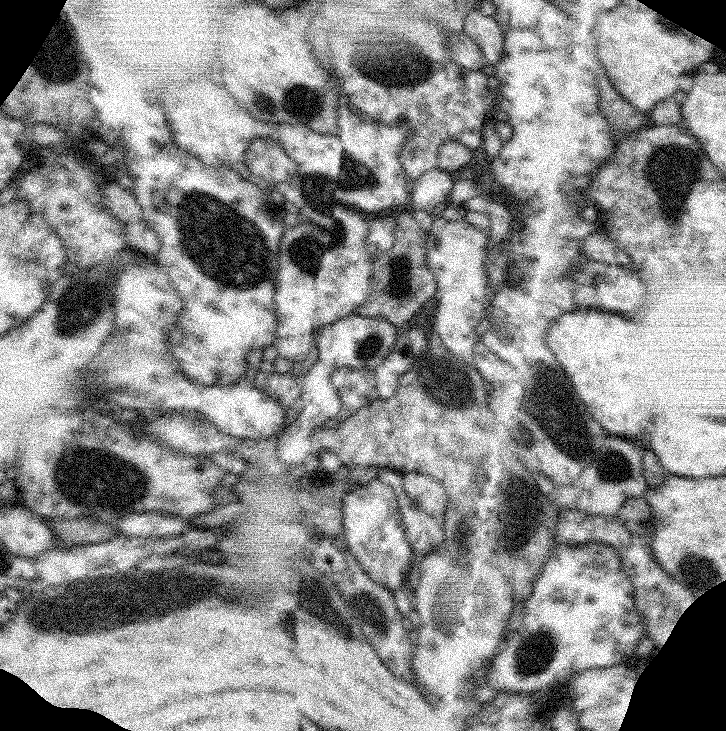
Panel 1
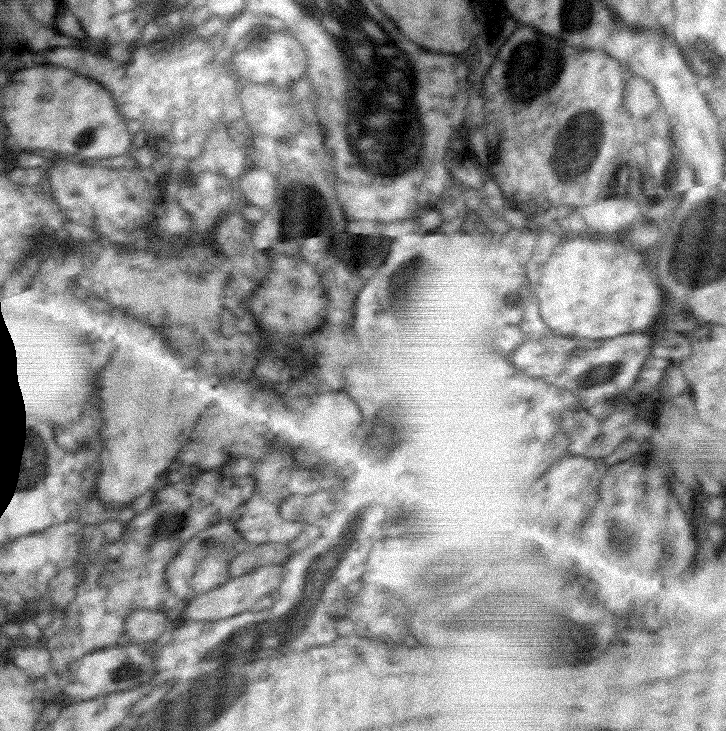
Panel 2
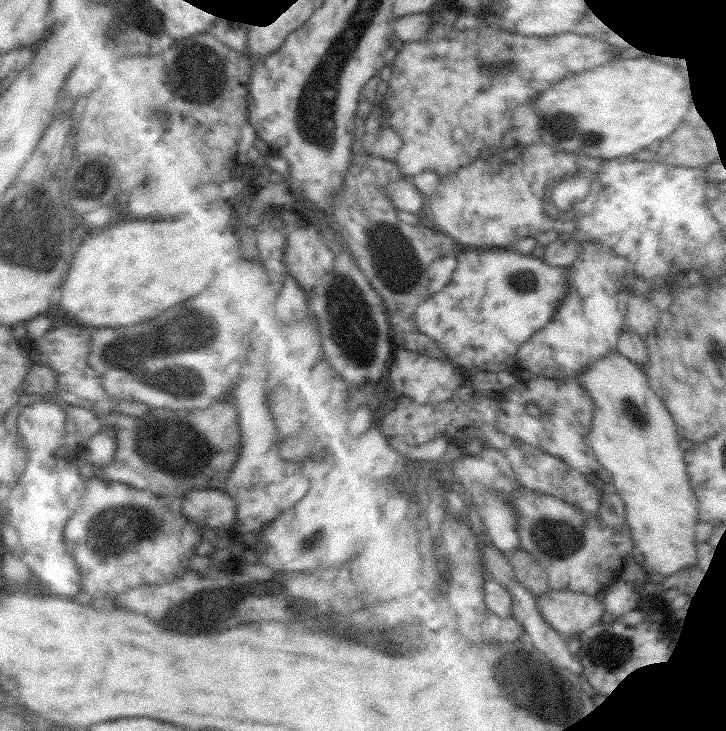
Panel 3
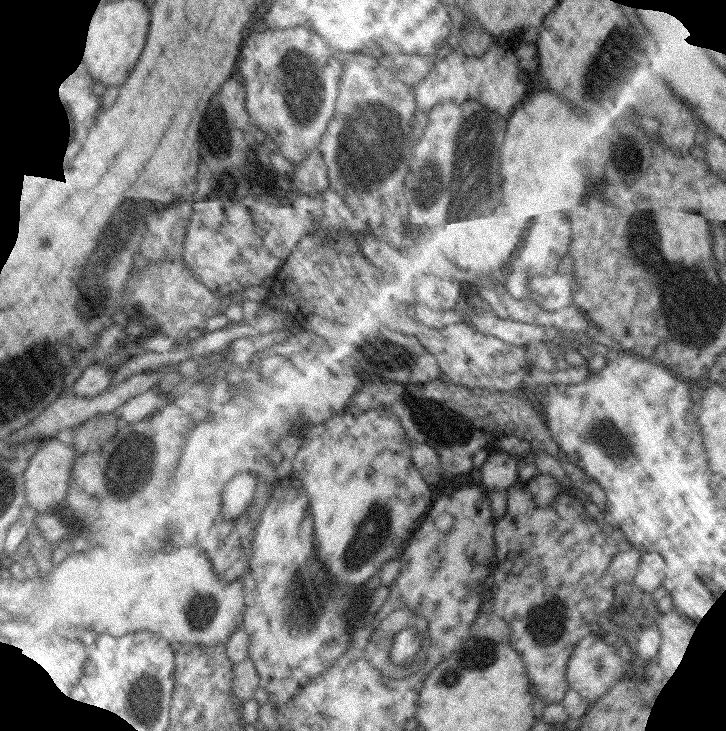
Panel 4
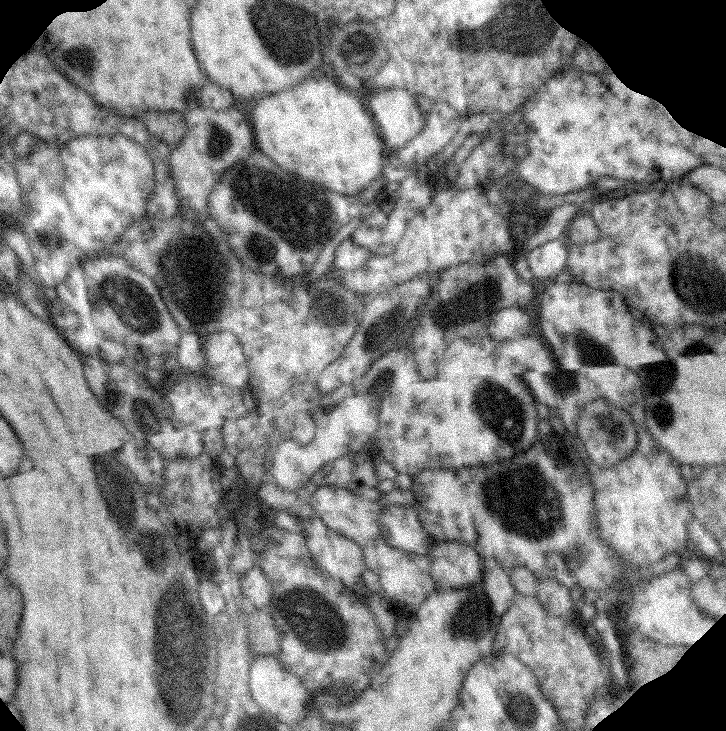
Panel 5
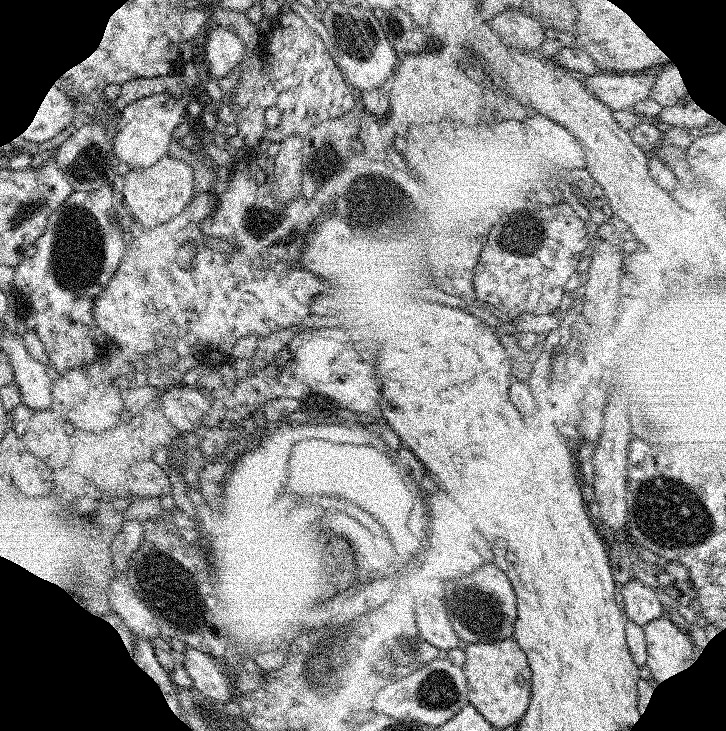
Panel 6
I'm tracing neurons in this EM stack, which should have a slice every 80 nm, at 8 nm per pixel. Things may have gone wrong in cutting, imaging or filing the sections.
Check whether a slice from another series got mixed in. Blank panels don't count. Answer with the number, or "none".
6

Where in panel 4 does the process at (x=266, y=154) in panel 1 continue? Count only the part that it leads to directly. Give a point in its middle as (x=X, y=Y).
(x=381, y=641)

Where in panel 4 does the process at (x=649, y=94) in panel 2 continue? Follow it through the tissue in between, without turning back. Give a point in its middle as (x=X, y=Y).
(x=724, y=162)

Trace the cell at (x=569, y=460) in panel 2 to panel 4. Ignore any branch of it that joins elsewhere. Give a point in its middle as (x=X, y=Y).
(x=313, y=177)

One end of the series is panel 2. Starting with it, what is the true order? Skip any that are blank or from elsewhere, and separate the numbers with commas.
2, 3, 4, 5, 1

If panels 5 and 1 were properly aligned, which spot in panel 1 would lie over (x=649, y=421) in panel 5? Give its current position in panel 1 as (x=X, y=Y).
(x=265, y=116)

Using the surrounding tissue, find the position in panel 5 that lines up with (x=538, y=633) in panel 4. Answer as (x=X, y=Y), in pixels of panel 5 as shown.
(x=707, y=303)

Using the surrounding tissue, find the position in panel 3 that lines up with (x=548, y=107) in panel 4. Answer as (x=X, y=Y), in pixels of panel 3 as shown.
(x=71, y=291)

